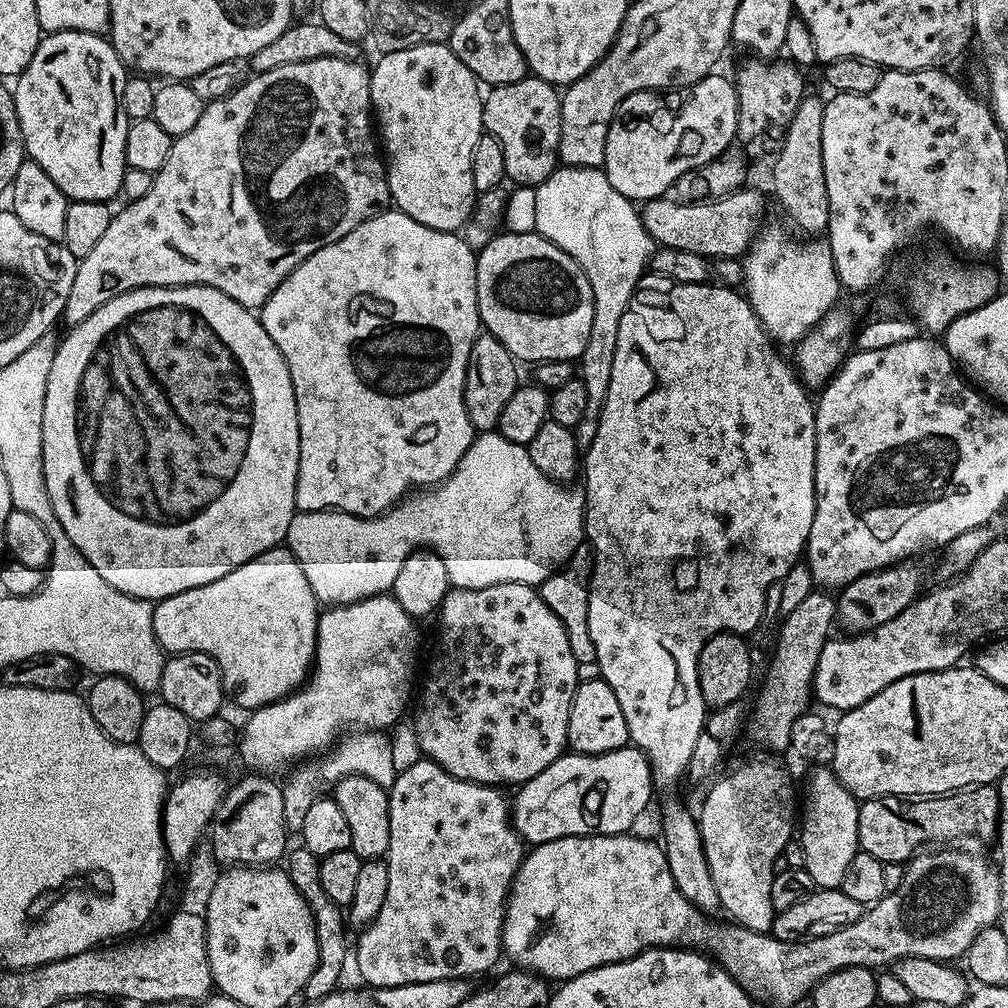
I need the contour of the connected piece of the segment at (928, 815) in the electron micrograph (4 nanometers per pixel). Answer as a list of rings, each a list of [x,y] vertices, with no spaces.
[[[981,786],[946,796],[880,796],[859,805],[859,851],[874,854],[884,864],[904,864],[929,846],[948,846],[971,836],[988,840],[1000,827],[1000,794],[995,787]]]

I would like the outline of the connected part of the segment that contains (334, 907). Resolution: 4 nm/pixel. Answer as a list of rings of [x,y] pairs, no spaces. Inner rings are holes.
[[[292,846],[286,852],[286,871],[290,882],[306,898],[310,906],[310,914],[314,918],[314,930],[318,938],[318,962],[314,966],[314,974],[306,978],[306,986],[302,993],[305,1001],[321,1000],[326,998],[331,992],[337,991],[341,987],[340,975],[344,972],[344,963],[350,960],[350,940],[348,944],[349,929],[346,927],[346,916],[341,905],[330,902],[330,898],[322,891],[320,880],[320,857],[310,854],[302,846]]]

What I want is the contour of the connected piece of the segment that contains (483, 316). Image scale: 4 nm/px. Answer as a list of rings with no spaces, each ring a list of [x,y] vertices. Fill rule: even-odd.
[[[504,230],[496,234],[484,248],[479,249],[476,258],[476,305],[478,306],[481,325],[486,329],[487,335],[498,338],[498,342],[502,342],[502,346],[506,346],[506,350],[510,350],[510,354],[516,357],[517,361],[529,360],[532,366],[549,360],[579,361],[580,356],[586,350],[586,342],[590,342],[590,326],[594,323],[592,284],[587,280],[587,275],[580,268],[578,262],[570,254],[564,253],[554,242],[548,241],[537,231],[512,233]]]

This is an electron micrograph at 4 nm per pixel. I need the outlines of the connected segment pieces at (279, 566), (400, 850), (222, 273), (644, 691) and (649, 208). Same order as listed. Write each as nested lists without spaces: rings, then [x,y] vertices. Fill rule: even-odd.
[[[281,546],[279,548],[271,548],[266,554],[246,562],[246,566],[238,566],[238,570],[234,570],[232,575],[226,578],[218,578],[218,582],[210,582],[206,586],[198,586],[194,590],[182,590],[182,594],[174,594],[165,600],[155,601],[152,609],[154,614],[154,638],[158,638],[161,649],[165,653],[201,652],[210,658],[214,658],[214,662],[218,662],[218,670],[222,674],[225,697],[231,703],[233,700],[240,708],[255,710],[288,696],[308,679],[316,658],[316,631],[318,630],[321,611],[321,605],[316,599],[314,590],[310,590],[310,582],[306,582],[306,574],[302,574],[302,566],[292,557],[292,553],[288,551],[287,547]]]
[[[421,758],[418,762],[414,762],[414,766],[410,766],[410,770],[399,773],[392,787],[387,789],[388,794],[388,813],[390,814],[390,846],[388,847],[388,869],[390,870],[390,883],[386,885],[386,902],[382,902],[382,910],[378,910],[378,918],[374,918],[374,922],[368,925],[359,933],[360,941],[354,944],[354,964],[356,960],[356,968],[360,971],[360,976],[365,985],[369,988],[393,988],[394,986],[406,986],[407,984],[417,984],[418,982],[434,982],[435,980],[463,980],[465,978],[477,978],[483,972],[488,972],[496,964],[496,959],[502,956],[502,930],[504,929],[504,908],[508,905],[508,892],[512,888],[512,880],[516,876],[516,872],[520,869],[520,864],[524,861],[526,855],[526,845],[520,839],[520,835],[516,832],[516,827],[512,824],[512,813],[510,811],[510,800],[506,795],[505,789],[500,786],[491,784],[475,784],[474,782],[466,782],[462,778],[454,778],[454,774],[450,774],[446,770],[442,770],[442,766],[435,764],[433,760]]]
[[[314,58],[314,62],[294,62],[294,66],[278,66],[278,70],[266,70],[265,72],[257,72],[249,75],[249,80],[245,82],[241,88],[233,90],[229,96],[224,96],[221,100],[205,103],[202,110],[202,118],[198,118],[198,123],[190,130],[186,130],[186,134],[175,137],[170,146],[170,154],[166,154],[166,162],[151,177],[152,185],[137,198],[133,204],[125,206],[121,212],[117,211],[113,215],[110,226],[106,229],[106,234],[98,241],[98,246],[94,246],[94,250],[90,250],[90,254],[86,254],[83,260],[76,265],[76,277],[74,278],[74,286],[70,286],[70,298],[66,298],[66,306],[64,307],[63,323],[68,326],[81,324],[86,318],[90,318],[90,314],[94,314],[94,310],[98,310],[98,306],[102,306],[106,302],[110,302],[110,298],[114,298],[120,292],[129,292],[132,288],[175,288],[181,284],[205,284],[214,290],[222,290],[222,294],[226,294],[230,298],[234,298],[234,302],[238,302],[244,308],[259,310],[266,302],[266,298],[270,298],[270,294],[274,294],[274,290],[278,290],[278,286],[288,275],[293,272],[298,265],[306,262],[306,258],[310,258],[310,254],[314,254],[314,250],[322,250],[322,246],[330,246],[330,242],[338,242],[338,238],[342,238],[346,234],[350,234],[350,230],[357,228],[362,222],[366,222],[370,218],[374,218],[379,212],[385,211],[389,207],[392,195],[388,189],[388,173],[386,171],[385,161],[382,159],[381,149],[378,147],[377,137],[374,135],[374,116],[372,111],[372,99],[370,98],[370,72],[367,67],[363,68],[360,60],[343,60],[342,58]]]
[[[709,282],[709,283],[707,283],[707,284],[672,284],[672,285],[671,285],[671,287],[669,287],[669,289],[670,289],[670,290],[669,290],[669,292],[668,292],[668,293],[666,293],[666,294],[665,294],[665,296],[664,296],[664,297],[662,297],[662,298],[661,298],[661,300],[640,300],[640,298],[633,298],[633,299],[632,299],[632,301],[630,301],[630,303],[629,303],[629,306],[628,306],[628,308],[627,308],[627,310],[625,310],[625,313],[624,313],[624,314],[622,314],[622,322],[618,322],[618,346],[617,346],[617,347],[616,347],[616,349],[615,349],[615,350],[614,350],[614,370],[610,370],[610,390],[609,390],[609,391],[608,391],[608,393],[607,393],[607,394],[606,394],[606,398],[605,398],[605,399],[604,399],[604,407],[603,407],[603,408],[601,408],[601,410],[600,410],[600,418],[599,418],[599,420],[597,420],[597,421],[596,421],[596,433],[595,433],[595,434],[594,434],[594,438],[593,438],[593,439],[592,439],[592,441],[590,441],[590,442],[589,442],[589,444],[587,444],[587,446],[586,446],[586,451],[585,451],[585,452],[584,452],[584,453],[583,453],[583,456],[582,456],[582,480],[583,480],[583,476],[584,476],[584,488],[583,488],[583,487],[582,487],[582,495],[583,495],[583,498],[584,498],[584,534],[585,534],[585,537],[586,537],[586,540],[587,540],[587,543],[589,543],[589,544],[591,544],[591,545],[592,545],[592,581],[591,581],[591,582],[590,582],[590,586],[589,586],[589,587],[588,587],[588,593],[589,593],[589,594],[590,594],[590,638],[591,638],[591,639],[592,639],[592,640],[593,640],[593,641],[594,641],[594,654],[595,654],[595,655],[596,655],[596,662],[595,662],[595,667],[596,667],[596,668],[597,668],[597,669],[599,669],[599,668],[600,668],[600,671],[598,671],[598,676],[599,676],[599,677],[600,677],[600,678],[601,678],[601,679],[602,679],[602,680],[605,680],[605,681],[606,681],[606,682],[607,682],[607,683],[608,683],[608,684],[609,684],[609,686],[610,686],[610,689],[611,689],[611,690],[614,690],[614,695],[615,695],[615,697],[617,697],[617,698],[618,698],[618,703],[619,703],[619,705],[620,705],[620,706],[622,706],[622,713],[623,713],[623,717],[624,717],[624,718],[626,718],[626,730],[627,730],[627,731],[628,731],[628,739],[629,739],[629,741],[631,741],[631,743],[632,743],[632,744],[633,744],[633,745],[634,745],[634,746],[635,746],[635,748],[636,748],[636,749],[638,749],[638,750],[639,750],[639,751],[640,751],[640,753],[641,753],[641,754],[642,754],[642,755],[644,755],[644,757],[646,757],[646,758],[647,758],[647,759],[648,759],[648,765],[650,765],[650,766],[651,766],[651,767],[652,767],[652,787],[653,787],[653,789],[655,789],[655,791],[656,791],[656,792],[657,792],[657,793],[659,793],[659,795],[660,795],[660,792],[661,792],[661,794],[662,794],[662,795],[664,795],[664,796],[672,796],[672,795],[674,795],[674,794],[675,794],[675,792],[676,792],[676,791],[678,791],[678,790],[679,790],[679,788],[680,788],[680,779],[681,779],[681,780],[682,780],[682,781],[683,781],[683,780],[684,780],[684,779],[685,779],[685,776],[686,776],[686,773],[687,773],[687,771],[688,771],[688,763],[689,763],[689,762],[690,762],[690,754],[694,754],[694,745],[695,745],[695,744],[697,744],[697,743],[698,743],[698,734],[702,734],[702,730],[703,730],[703,729],[704,729],[704,721],[705,721],[705,719],[706,719],[706,705],[705,705],[705,703],[704,703],[704,699],[703,699],[703,698],[702,698],[702,690],[701,690],[701,689],[700,689],[700,687],[699,687],[699,686],[698,686],[698,658],[699,658],[699,657],[700,657],[700,651],[701,651],[701,650],[702,650],[702,646],[706,646],[706,642],[707,642],[707,641],[708,641],[708,640],[709,640],[709,639],[710,639],[710,638],[714,638],[714,637],[715,637],[715,636],[717,636],[717,634],[719,634],[719,633],[720,633],[720,632],[734,632],[734,633],[737,633],[737,634],[749,634],[749,633],[748,633],[748,632],[752,632],[752,631],[754,631],[754,630],[755,630],[755,628],[756,628],[756,627],[758,627],[758,626],[759,626],[759,624],[760,624],[760,619],[762,619],[762,618],[763,618],[763,616],[764,616],[764,607],[766,607],[766,606],[767,606],[767,604],[768,604],[768,591],[770,591],[770,590],[771,590],[771,588],[772,588],[772,587],[774,587],[774,586],[775,586],[775,584],[776,584],[776,583],[778,583],[778,582],[779,582],[779,580],[780,580],[780,579],[782,579],[782,578],[783,578],[783,576],[784,576],[784,575],[786,575],[786,574],[787,574],[787,572],[788,572],[788,571],[790,571],[790,570],[791,570],[791,568],[792,568],[792,567],[794,567],[794,566],[795,566],[795,564],[796,564],[796,559],[798,559],[798,558],[799,558],[799,556],[800,556],[800,559],[801,559],[801,557],[803,557],[803,556],[804,556],[804,555],[805,555],[805,552],[806,552],[806,549],[807,549],[807,547],[808,547],[808,535],[809,535],[809,534],[810,534],[810,526],[811,526],[811,525],[812,525],[812,523],[813,523],[813,522],[814,522],[814,510],[815,510],[815,509],[816,509],[816,409],[815,409],[815,407],[814,407],[814,400],[813,400],[813,397],[811,397],[811,398],[810,398],[810,397],[808,397],[808,396],[811,396],[811,395],[810,395],[810,392],[809,392],[809,389],[807,389],[807,388],[805,388],[805,387],[804,387],[804,385],[803,385],[803,384],[801,384],[801,382],[800,382],[800,378],[799,378],[799,375],[798,375],[798,373],[797,373],[797,371],[796,371],[796,369],[795,369],[795,367],[793,367],[793,365],[792,365],[792,364],[791,364],[791,363],[789,363],[789,361],[788,361],[788,364],[787,364],[787,362],[786,362],[786,361],[784,361],[784,360],[783,360],[783,358],[782,358],[782,357],[780,357],[780,352],[779,352],[779,350],[780,350],[780,351],[781,351],[781,349],[780,349],[780,348],[779,348],[779,347],[777,347],[777,345],[776,345],[776,344],[775,344],[775,343],[774,343],[774,341],[773,341],[773,339],[772,339],[772,337],[771,337],[771,336],[769,336],[769,334],[768,334],[768,331],[767,331],[767,330],[766,330],[766,329],[764,329],[764,327],[763,327],[763,326],[762,326],[762,322],[761,322],[761,321],[760,321],[760,319],[759,319],[759,318],[758,318],[758,314],[754,314],[754,310],[753,310],[753,309],[752,309],[752,303],[750,303],[750,302],[749,302],[749,300],[748,300],[748,297],[747,297],[747,295],[744,295],[744,294],[741,294],[741,293],[740,293],[740,292],[739,292],[739,291],[737,291],[737,289],[735,289],[735,288],[725,288],[725,287],[723,287],[723,286],[721,286],[721,285],[720,285],[720,284],[719,284],[719,283],[716,283],[716,282]]]
[[[743,186],[726,196],[701,200],[695,203],[681,202],[679,199],[657,198],[643,205],[642,219],[644,229],[656,241],[660,248],[673,248],[679,252],[698,254],[705,258],[723,258],[725,256],[743,257],[752,246],[761,231],[760,219],[764,216],[764,196],[756,188]]]

